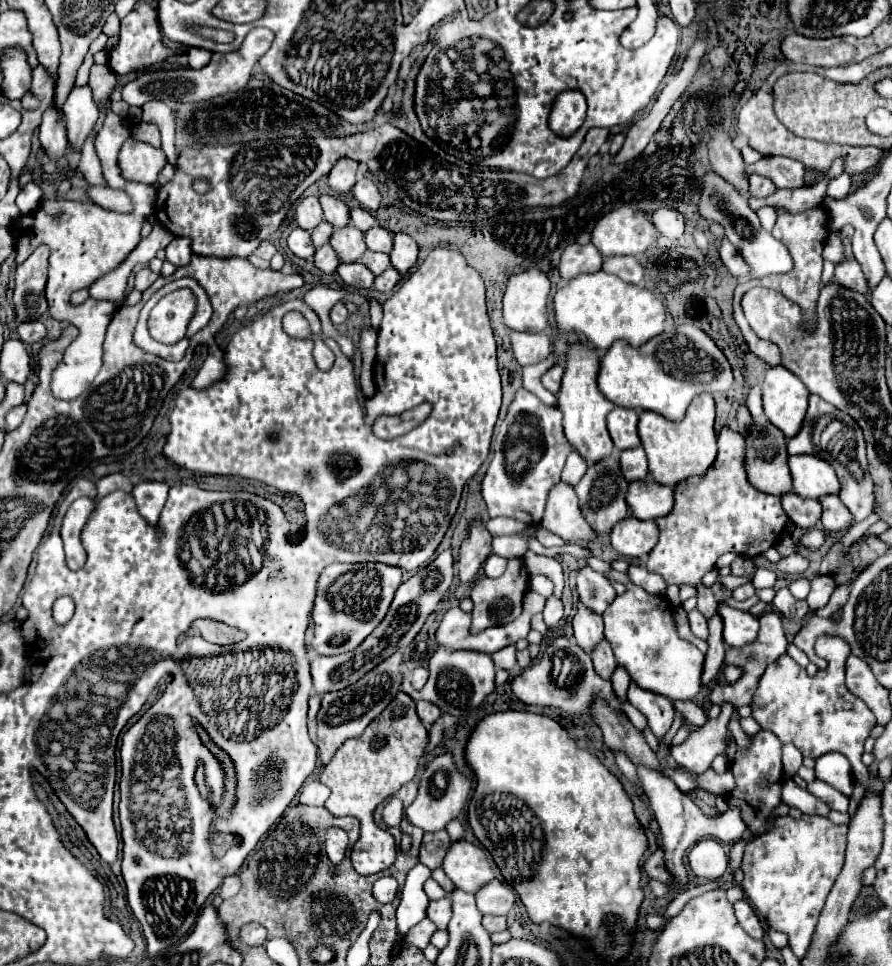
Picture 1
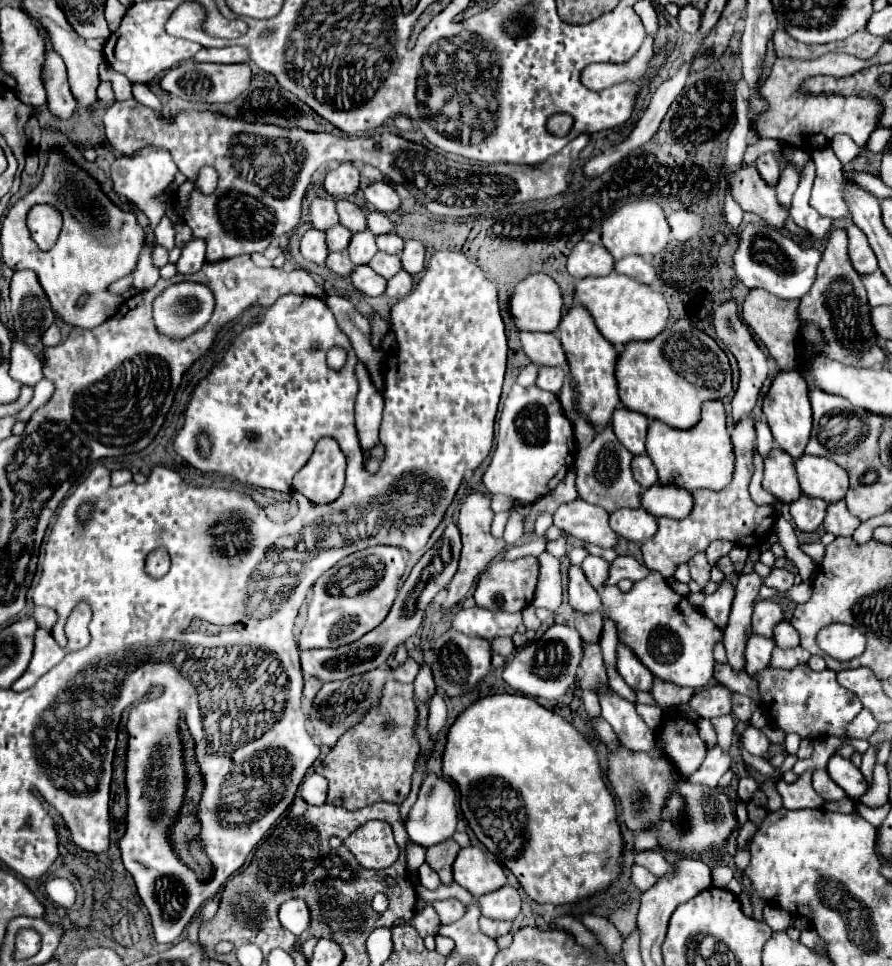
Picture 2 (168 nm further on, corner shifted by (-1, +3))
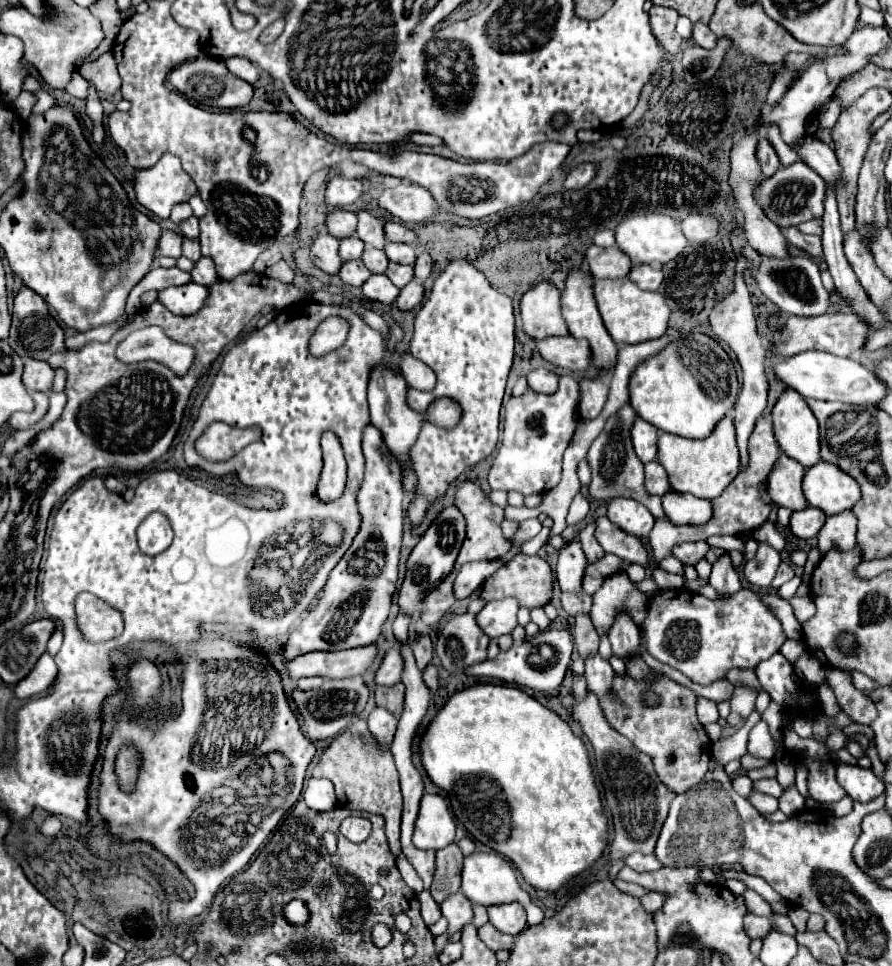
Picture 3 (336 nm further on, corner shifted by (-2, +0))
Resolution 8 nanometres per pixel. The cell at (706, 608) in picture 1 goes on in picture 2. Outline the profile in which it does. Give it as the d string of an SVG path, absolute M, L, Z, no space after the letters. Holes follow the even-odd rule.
M697 554L695 558L689 560L689 570L691 570L691 578L701 586L701 590L707 586L707 582L711 580L709 572L711 572L711 566L705 558L705 554Z

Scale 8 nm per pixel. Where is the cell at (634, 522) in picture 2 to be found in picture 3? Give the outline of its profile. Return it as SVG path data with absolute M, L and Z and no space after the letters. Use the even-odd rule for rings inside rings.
M614 497L608 503L608 519L616 523L620 529L636 535L636 537L648 537L650 529L654 527L652 513L638 501L626 499L626 497Z

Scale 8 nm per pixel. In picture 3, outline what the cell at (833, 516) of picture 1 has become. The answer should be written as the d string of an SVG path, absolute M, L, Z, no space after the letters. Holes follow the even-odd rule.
M842 511L828 517L822 531L818 533L820 555L834 547L842 551L852 551L856 547L856 517L852 511Z

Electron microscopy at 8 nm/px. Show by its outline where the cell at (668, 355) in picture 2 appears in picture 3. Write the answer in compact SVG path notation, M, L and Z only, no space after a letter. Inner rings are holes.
M702 333L676 337L662 353L638 365L630 379L630 405L648 423L664 433L688 439L706 439L718 421L734 407L738 377L720 343Z

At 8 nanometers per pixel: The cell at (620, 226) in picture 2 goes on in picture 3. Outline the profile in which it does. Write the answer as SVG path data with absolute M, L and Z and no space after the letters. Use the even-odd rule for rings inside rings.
M650 213L650 215L634 215L624 219L616 227L616 243L618 247L634 261L634 265L648 263L648 265L666 265L674 261L684 247L688 245L682 229L676 225L676 221L662 213Z

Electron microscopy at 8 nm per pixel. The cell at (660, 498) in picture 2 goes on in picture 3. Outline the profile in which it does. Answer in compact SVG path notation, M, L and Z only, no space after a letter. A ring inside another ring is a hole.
M670 491L662 497L664 511L674 525L704 525L710 521L712 503L688 493Z

